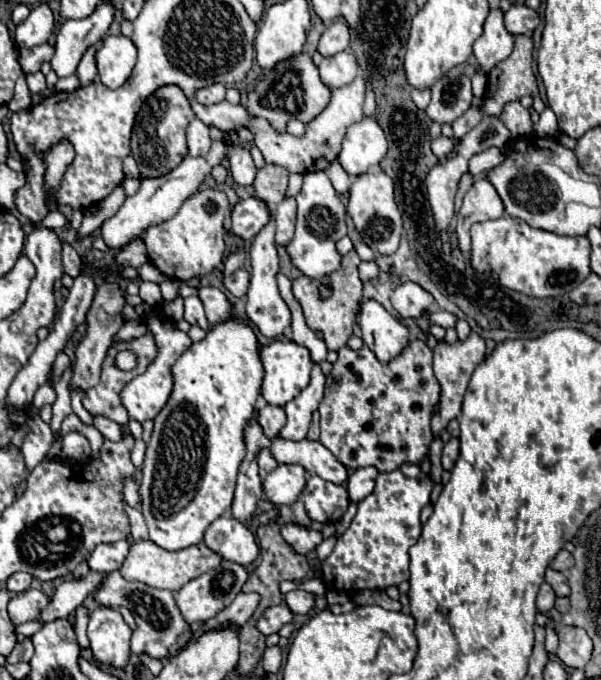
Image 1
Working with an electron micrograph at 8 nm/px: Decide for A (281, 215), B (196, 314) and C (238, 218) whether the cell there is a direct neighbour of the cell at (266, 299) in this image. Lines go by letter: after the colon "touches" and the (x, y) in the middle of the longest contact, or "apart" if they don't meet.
A: touches (274, 228)
B: apart
C: touches (261, 228)

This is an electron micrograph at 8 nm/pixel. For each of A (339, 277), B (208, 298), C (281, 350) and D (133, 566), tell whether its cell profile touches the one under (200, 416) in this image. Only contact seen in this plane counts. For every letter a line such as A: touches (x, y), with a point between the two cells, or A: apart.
A: apart
B: touches (221, 321)
C: touches (263, 371)
D: touches (172, 550)

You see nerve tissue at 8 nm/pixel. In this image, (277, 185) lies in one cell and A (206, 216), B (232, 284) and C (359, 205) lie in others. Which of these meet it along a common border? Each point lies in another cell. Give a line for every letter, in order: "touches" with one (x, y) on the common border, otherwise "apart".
A: apart
B: apart
C: apart

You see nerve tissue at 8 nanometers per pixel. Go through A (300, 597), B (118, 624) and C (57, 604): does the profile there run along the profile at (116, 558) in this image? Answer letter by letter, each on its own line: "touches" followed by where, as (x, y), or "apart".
A: apart
B: apart
C: touches (96, 570)

